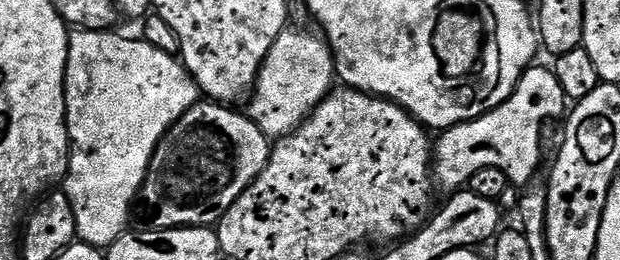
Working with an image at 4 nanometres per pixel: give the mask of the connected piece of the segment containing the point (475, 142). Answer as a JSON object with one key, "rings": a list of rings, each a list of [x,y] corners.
{"rings":[[[532,64],[520,76],[512,96],[508,96],[504,104],[470,122],[449,126],[437,135],[432,150],[432,178],[437,189],[439,186],[445,192],[457,192],[481,170],[504,172],[507,183],[519,188],[537,179],[534,177],[542,166],[542,129],[546,122],[561,119],[568,110],[566,93],[560,88],[553,69],[549,65],[538,65]]]}

